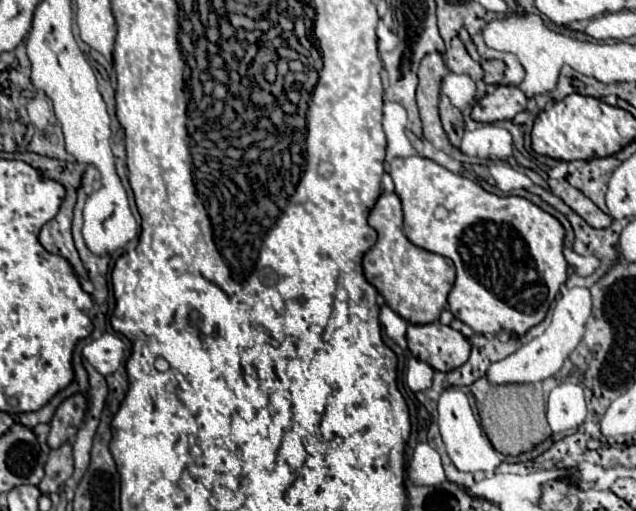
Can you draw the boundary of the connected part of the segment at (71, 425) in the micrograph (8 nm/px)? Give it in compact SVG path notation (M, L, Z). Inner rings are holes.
M82 393L68 397L56 409L56 415L50 421L50 433L46 443L50 449L60 447L64 441L72 441L86 413L86 397Z

